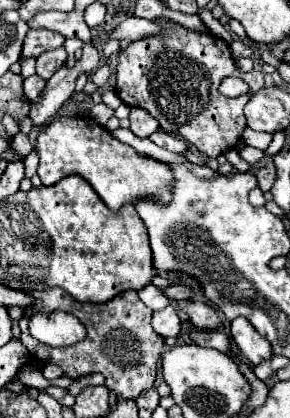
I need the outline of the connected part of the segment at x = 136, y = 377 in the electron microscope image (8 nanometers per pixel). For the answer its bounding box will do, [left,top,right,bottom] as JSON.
[19,289,165,399]

